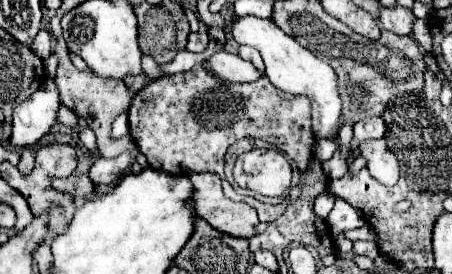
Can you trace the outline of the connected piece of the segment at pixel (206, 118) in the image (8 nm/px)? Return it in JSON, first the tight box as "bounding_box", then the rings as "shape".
{"bounding_box":[128,66,314,222],"shape":[[[194,66],[190,72],[182,72],[182,74],[166,74],[166,76],[160,76],[156,80],[148,82],[134,96],[130,110],[128,110],[128,120],[130,120],[130,136],[136,142],[136,146],[140,148],[140,152],[146,156],[150,168],[164,172],[164,174],[172,174],[172,176],[214,172],[222,178],[222,186],[228,192],[228,198],[244,200],[246,204],[250,204],[258,212],[260,222],[274,222],[286,210],[286,202],[282,202],[280,206],[268,206],[252,196],[238,194],[228,184],[228,180],[224,176],[224,154],[226,154],[228,146],[246,136],[264,138],[270,144],[276,144],[282,138],[284,154],[290,156],[292,160],[298,160],[300,170],[306,170],[308,160],[312,158],[314,134],[310,128],[308,98],[300,98],[300,96],[292,96],[292,94],[284,94],[284,92],[276,90],[276,86],[272,86],[266,76],[256,82],[250,82],[250,84],[230,84],[230,82],[224,82],[224,80],[208,74],[202,66]]]}

